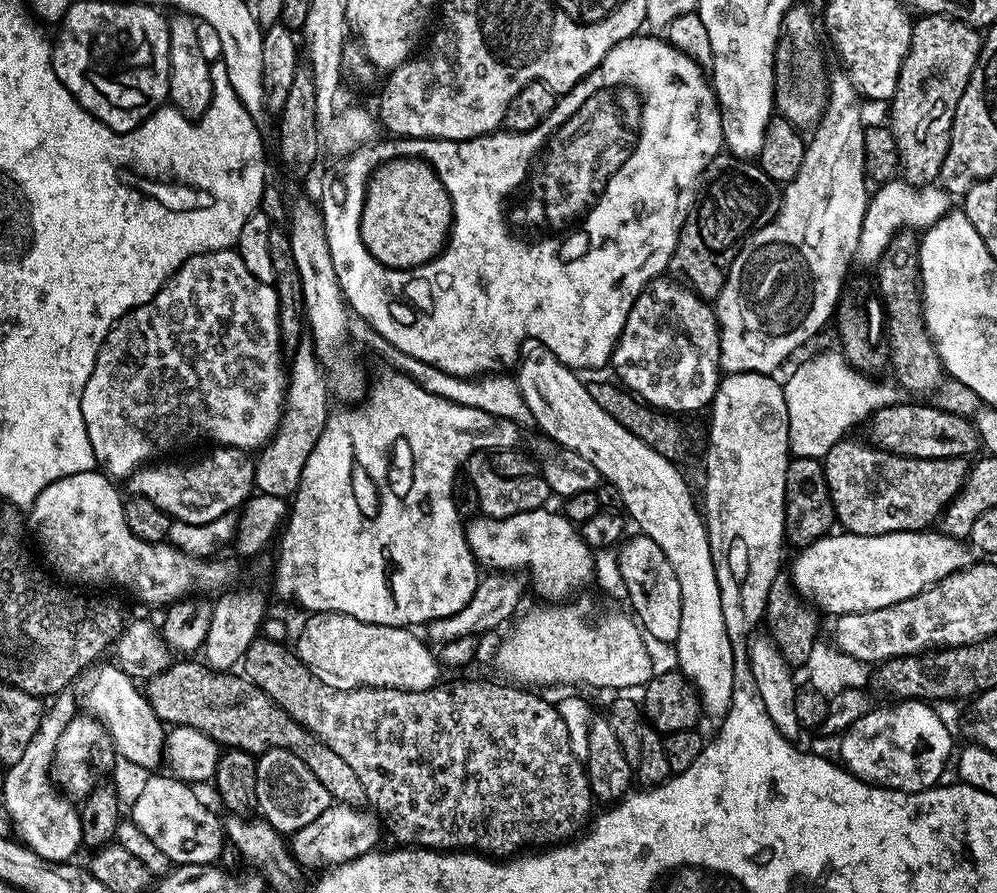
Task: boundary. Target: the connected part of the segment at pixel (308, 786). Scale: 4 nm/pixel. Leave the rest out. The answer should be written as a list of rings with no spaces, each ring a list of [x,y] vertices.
[[[272,748],[268,752],[259,753],[257,764],[256,807],[259,815],[281,834],[295,834],[302,826],[314,822],[322,810],[333,803],[332,795],[310,774],[310,766],[298,758],[298,754],[290,754],[290,750]]]

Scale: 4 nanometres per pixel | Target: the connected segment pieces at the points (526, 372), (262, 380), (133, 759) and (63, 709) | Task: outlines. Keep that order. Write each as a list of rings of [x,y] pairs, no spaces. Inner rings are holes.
[[[526,340],[520,346],[520,359],[514,368],[514,379],[520,388],[520,399],[529,408],[531,419],[540,428],[539,431],[549,440],[556,441],[564,448],[569,448],[574,454],[583,458],[600,472],[607,483],[617,487],[624,503],[624,512],[632,515],[643,535],[650,537],[666,554],[670,566],[674,566],[674,574],[678,578],[678,586],[682,586],[682,626],[678,630],[678,638],[674,645],[679,671],[685,678],[691,680],[700,696],[700,707],[703,715],[723,718],[728,712],[734,690],[734,650],[730,638],[726,634],[726,622],[722,622],[722,602],[718,594],[718,582],[714,574],[714,562],[710,554],[708,532],[704,529],[704,517],[698,511],[698,506],[692,502],[688,486],[680,477],[677,465],[658,454],[646,442],[634,438],[630,430],[623,428],[594,398],[590,398],[590,387],[579,380],[577,373],[568,368],[550,350],[537,340]]]
[[[225,250],[223,252],[203,252],[197,256],[191,256],[184,265],[165,282],[158,295],[148,304],[143,304],[127,312],[121,320],[116,321],[106,334],[102,346],[96,355],[94,370],[82,390],[82,410],[86,419],[86,430],[92,443],[92,449],[98,454],[104,454],[108,444],[103,440],[103,436],[112,443],[112,448],[120,452],[125,448],[128,451],[128,464],[124,460],[112,460],[106,467],[109,477],[121,478],[129,475],[130,469],[135,470],[147,465],[151,456],[156,456],[159,452],[164,452],[167,448],[172,448],[175,444],[180,444],[183,440],[213,440],[211,443],[216,446],[226,448],[242,448],[245,450],[260,450],[268,443],[276,433],[276,428],[280,424],[280,418],[284,412],[286,389],[286,356],[280,347],[280,335],[278,334],[278,298],[276,290],[270,284],[258,282],[250,270],[246,270],[246,262],[242,262],[240,253],[235,250]],[[103,404],[121,404],[128,411],[128,420],[112,421],[108,420],[103,424],[100,420],[94,420],[92,415],[99,410]]]
[[[99,663],[92,671],[86,690],[85,709],[104,725],[110,735],[115,753],[140,768],[154,768],[163,761],[166,728],[151,708],[137,681],[115,663]]]
[[[60,694],[47,705],[46,711],[41,718],[40,730],[30,738],[29,744],[25,747],[25,753],[16,764],[7,769],[4,776],[4,797],[2,803],[9,811],[9,818],[12,820],[12,827],[19,843],[29,848],[31,852],[49,862],[68,862],[73,859],[72,856],[83,845],[82,822],[77,805],[73,803],[67,795],[61,794],[54,787],[53,777],[50,773],[53,771],[52,759],[55,754],[55,747],[58,745],[58,738],[61,737],[67,724],[71,722],[72,717],[77,715],[78,708],[74,701],[68,697],[68,694]]]

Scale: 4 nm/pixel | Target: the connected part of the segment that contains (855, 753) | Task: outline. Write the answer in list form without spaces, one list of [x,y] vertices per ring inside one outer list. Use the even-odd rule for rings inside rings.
[[[905,700],[891,706],[873,707],[846,729],[839,741],[843,767],[877,788],[910,793],[937,787],[939,776],[947,764],[949,767],[953,755],[952,736],[943,718],[932,709],[935,707],[931,703],[922,700]]]

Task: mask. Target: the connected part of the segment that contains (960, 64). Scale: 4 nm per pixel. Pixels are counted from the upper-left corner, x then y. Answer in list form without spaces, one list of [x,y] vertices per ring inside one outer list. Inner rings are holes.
[[[921,15],[913,23],[909,50],[901,64],[896,91],[890,96],[890,127],[900,151],[902,176],[908,183],[923,186],[939,181],[952,137],[952,119],[970,82],[981,43],[977,29],[950,16]]]

